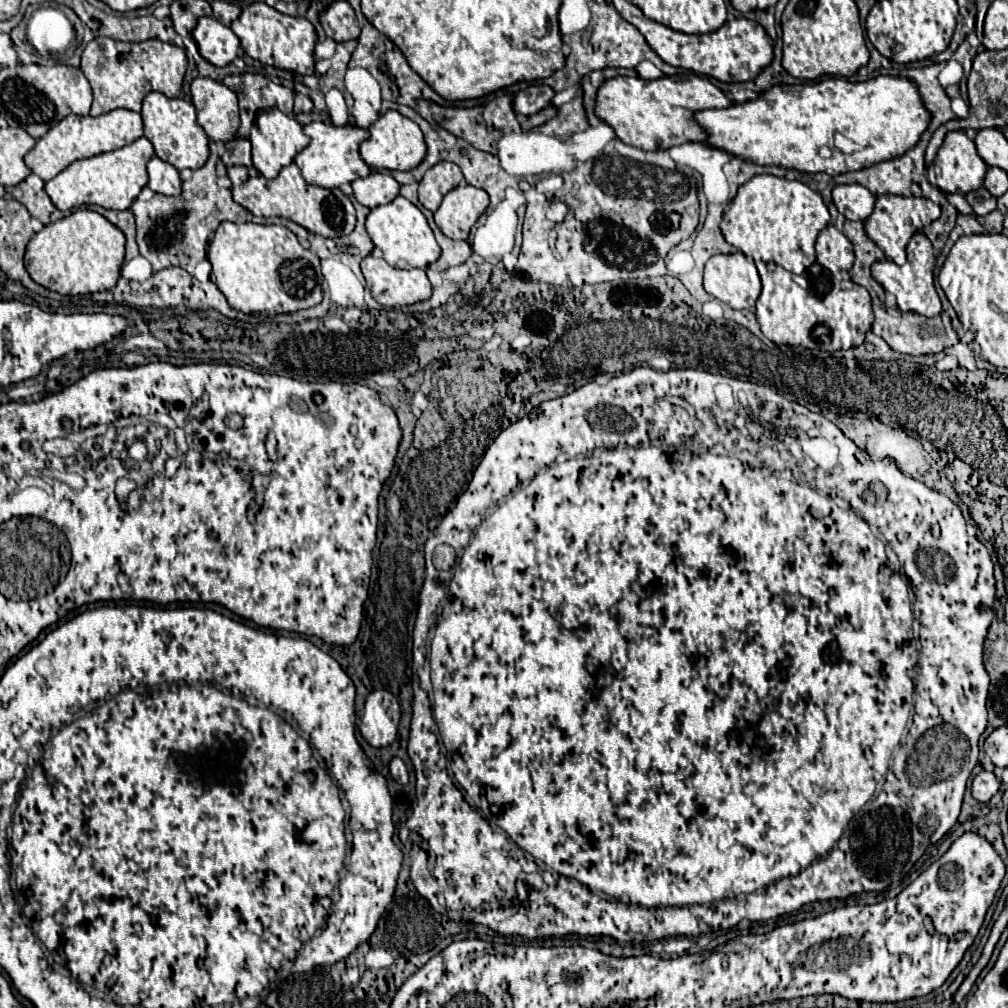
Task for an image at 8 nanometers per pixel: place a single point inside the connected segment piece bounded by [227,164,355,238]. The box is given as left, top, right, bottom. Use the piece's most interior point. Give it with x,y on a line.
329,213

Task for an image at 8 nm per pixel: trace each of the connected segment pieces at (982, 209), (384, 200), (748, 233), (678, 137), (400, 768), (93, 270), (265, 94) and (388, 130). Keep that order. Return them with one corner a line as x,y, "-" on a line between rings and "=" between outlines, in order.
987,188
973,190
973,192
965,194
965,198
967,198
967,202
969,202
971,208
973,208
973,212
975,212
979,218
983,218
983,216
987,216
989,212
993,212
993,210
995,210
995,204
997,204
997,200
987,192
=
371,172
369,176
355,180
351,186
357,202
367,208
389,204
399,194
397,180
391,174
383,174
383,172
=
763,174
753,176
739,188
733,204
723,214
721,232
725,240
745,256
775,262
789,272
801,274
815,262
815,240
829,220
831,216
823,198
807,184
=
675,74
661,80
617,76
599,88
595,112
625,144
641,150
667,150
687,142
705,142
707,132
697,124
695,112
707,108
727,108
731,104
733,100
729,100
721,88
697,74
=
393,758
393,760
391,760
389,772
391,772
391,778
393,778
397,784
407,784
407,782
409,782
409,774
407,774
407,768
405,768
405,764
403,764
401,758
=
79,208
71,216
47,224
35,234
25,252
25,266
31,278
59,294
93,294
113,288
125,258
125,234
101,214
=
261,74
225,76
221,84
231,88
239,98
239,114
241,114
241,126
237,130
239,138
249,136
253,120
261,110
277,108
287,116
293,112
293,90
273,84
269,78
=
389,110
379,116
377,122
371,124
369,134
369,140
361,144
361,158
375,170
413,170
425,158
427,146
421,128
413,120
401,116
397,110

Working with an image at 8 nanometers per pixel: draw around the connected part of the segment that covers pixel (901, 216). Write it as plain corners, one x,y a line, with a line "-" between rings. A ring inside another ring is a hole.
879,196
875,200
875,210
873,214
863,222
867,236
885,252
887,258
891,258
895,264
905,264
905,246
911,240
915,232
921,232
927,224
937,220
941,216
941,208
933,204
927,198
915,198
915,196

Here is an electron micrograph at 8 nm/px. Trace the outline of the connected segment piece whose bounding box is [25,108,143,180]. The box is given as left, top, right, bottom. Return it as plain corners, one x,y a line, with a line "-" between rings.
121,108
121,110
113,110
113,112
107,112
107,114
101,114
97,118
69,114
59,124
55,124
43,138
37,140
35,148
25,156
25,164
41,180
51,180
75,160
123,148
125,144
131,144
133,140
137,140
141,136
143,136
141,114
133,112
133,110
123,110

